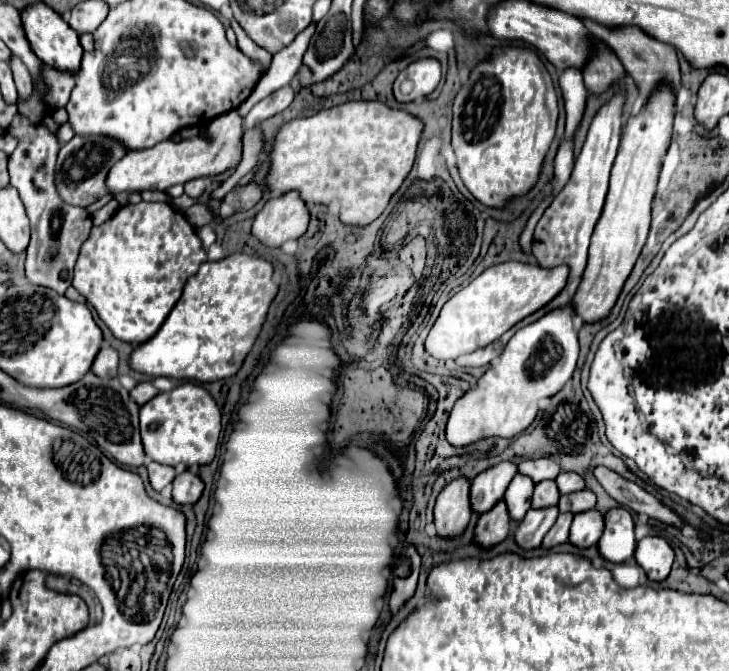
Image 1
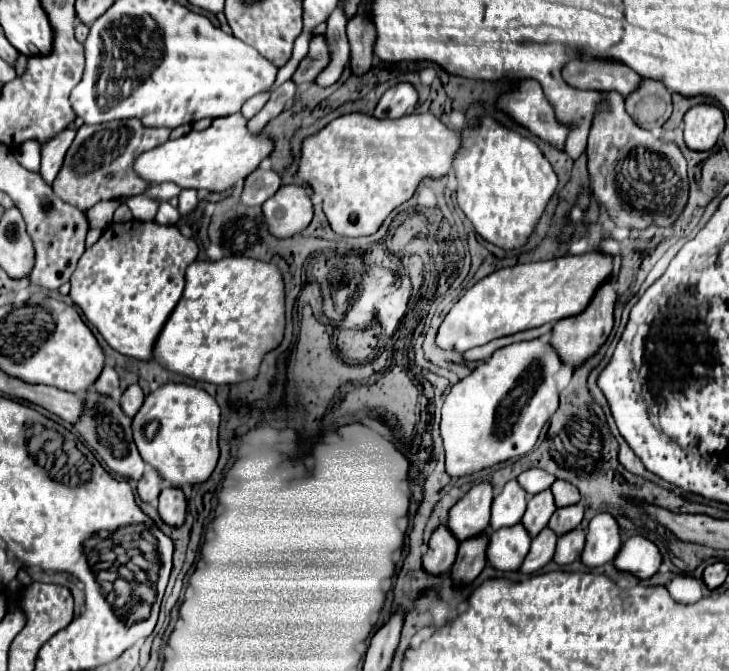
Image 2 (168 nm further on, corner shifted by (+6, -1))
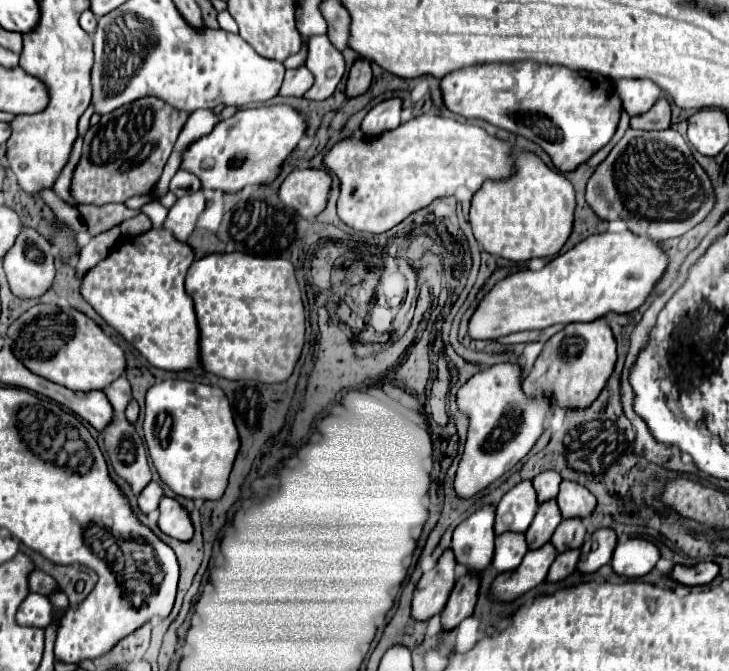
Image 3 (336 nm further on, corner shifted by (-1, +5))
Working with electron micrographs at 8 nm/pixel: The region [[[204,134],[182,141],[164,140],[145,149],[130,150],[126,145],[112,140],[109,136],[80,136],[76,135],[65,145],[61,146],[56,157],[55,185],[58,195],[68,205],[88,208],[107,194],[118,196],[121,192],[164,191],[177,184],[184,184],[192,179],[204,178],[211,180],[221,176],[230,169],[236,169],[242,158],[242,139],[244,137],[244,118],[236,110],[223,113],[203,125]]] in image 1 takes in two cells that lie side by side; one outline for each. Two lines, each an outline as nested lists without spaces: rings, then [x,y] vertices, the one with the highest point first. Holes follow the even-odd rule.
[[[236,110],[223,113],[203,125],[204,134],[182,141],[164,140],[145,149],[130,150],[119,162],[112,165],[106,184],[112,196],[121,192],[164,191],[192,179],[211,180],[230,169],[236,169],[242,158],[244,118]]]
[[[76,135],[61,146],[56,157],[55,185],[58,195],[68,205],[88,208],[101,197],[110,194],[106,184],[107,174],[115,162],[119,162],[130,148],[112,140],[109,136]]]

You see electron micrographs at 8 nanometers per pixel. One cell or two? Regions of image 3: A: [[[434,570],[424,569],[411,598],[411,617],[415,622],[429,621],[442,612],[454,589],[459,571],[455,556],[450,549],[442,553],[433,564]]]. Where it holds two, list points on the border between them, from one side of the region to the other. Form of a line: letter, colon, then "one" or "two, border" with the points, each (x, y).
A: one

